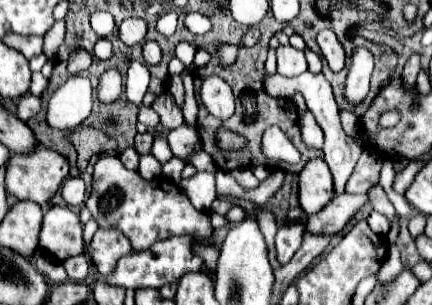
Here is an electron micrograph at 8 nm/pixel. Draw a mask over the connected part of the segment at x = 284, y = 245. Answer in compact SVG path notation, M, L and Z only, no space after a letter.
M286 222L278 234L276 234L276 250L278 250L278 260L288 262L294 252L302 244L302 236L306 232L304 222Z

